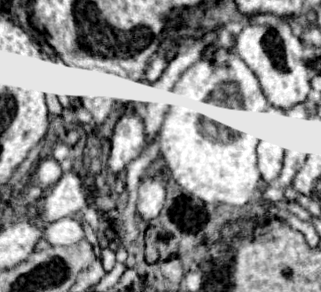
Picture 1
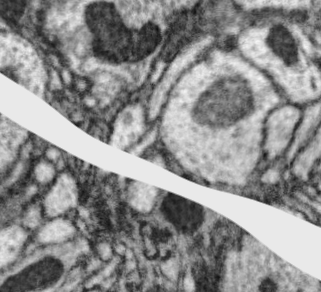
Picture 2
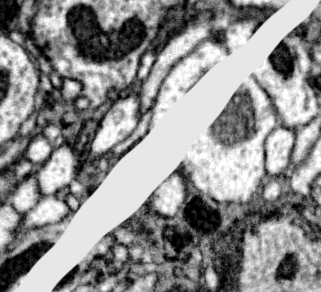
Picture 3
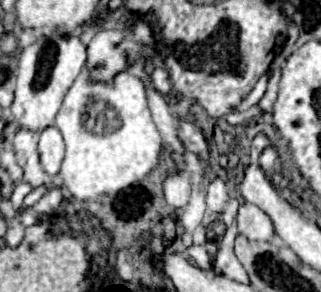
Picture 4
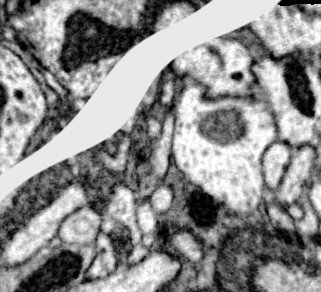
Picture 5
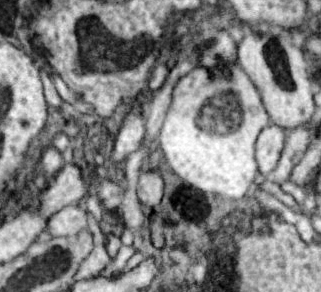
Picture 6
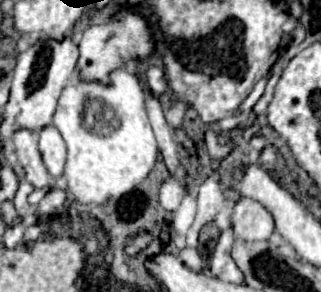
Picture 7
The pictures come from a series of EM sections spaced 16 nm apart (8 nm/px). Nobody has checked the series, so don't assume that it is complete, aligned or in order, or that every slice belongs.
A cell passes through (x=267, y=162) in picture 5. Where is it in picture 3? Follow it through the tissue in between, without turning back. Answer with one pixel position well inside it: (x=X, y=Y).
(x=278, y=146)

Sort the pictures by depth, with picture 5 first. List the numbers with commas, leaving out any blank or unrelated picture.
5, 7, 4, 6, 1, 2, 3

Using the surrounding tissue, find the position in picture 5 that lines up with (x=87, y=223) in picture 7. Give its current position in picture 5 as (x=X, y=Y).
(x=245, y=235)

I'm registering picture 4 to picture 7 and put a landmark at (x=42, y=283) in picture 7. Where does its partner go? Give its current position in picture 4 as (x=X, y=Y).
(x=46, y=284)

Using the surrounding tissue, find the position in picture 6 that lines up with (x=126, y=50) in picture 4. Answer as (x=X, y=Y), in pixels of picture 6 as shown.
(x=197, y=47)

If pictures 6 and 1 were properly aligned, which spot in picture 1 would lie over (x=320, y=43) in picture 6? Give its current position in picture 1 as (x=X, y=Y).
(x=318, y=34)

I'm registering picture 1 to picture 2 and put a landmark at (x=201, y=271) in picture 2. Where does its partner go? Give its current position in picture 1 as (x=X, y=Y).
(x=207, y=263)

